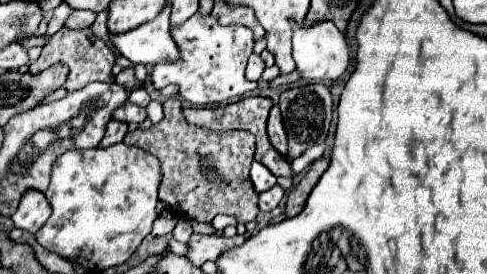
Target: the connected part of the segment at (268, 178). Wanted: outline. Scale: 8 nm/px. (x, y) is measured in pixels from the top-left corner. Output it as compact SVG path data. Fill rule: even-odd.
M256 160L252 162L250 178L252 178L254 188L258 192L264 192L264 190L268 190L268 188L272 188L276 184L276 176L266 166L262 166L262 162L256 162Z

